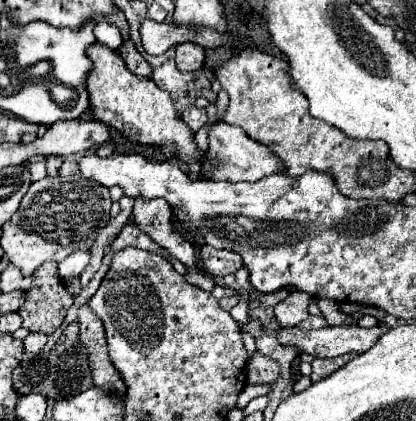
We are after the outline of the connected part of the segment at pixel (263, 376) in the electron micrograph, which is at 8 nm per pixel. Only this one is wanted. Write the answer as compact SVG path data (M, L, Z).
M254 352L246 366L248 384L272 384L276 380L276 362Z

